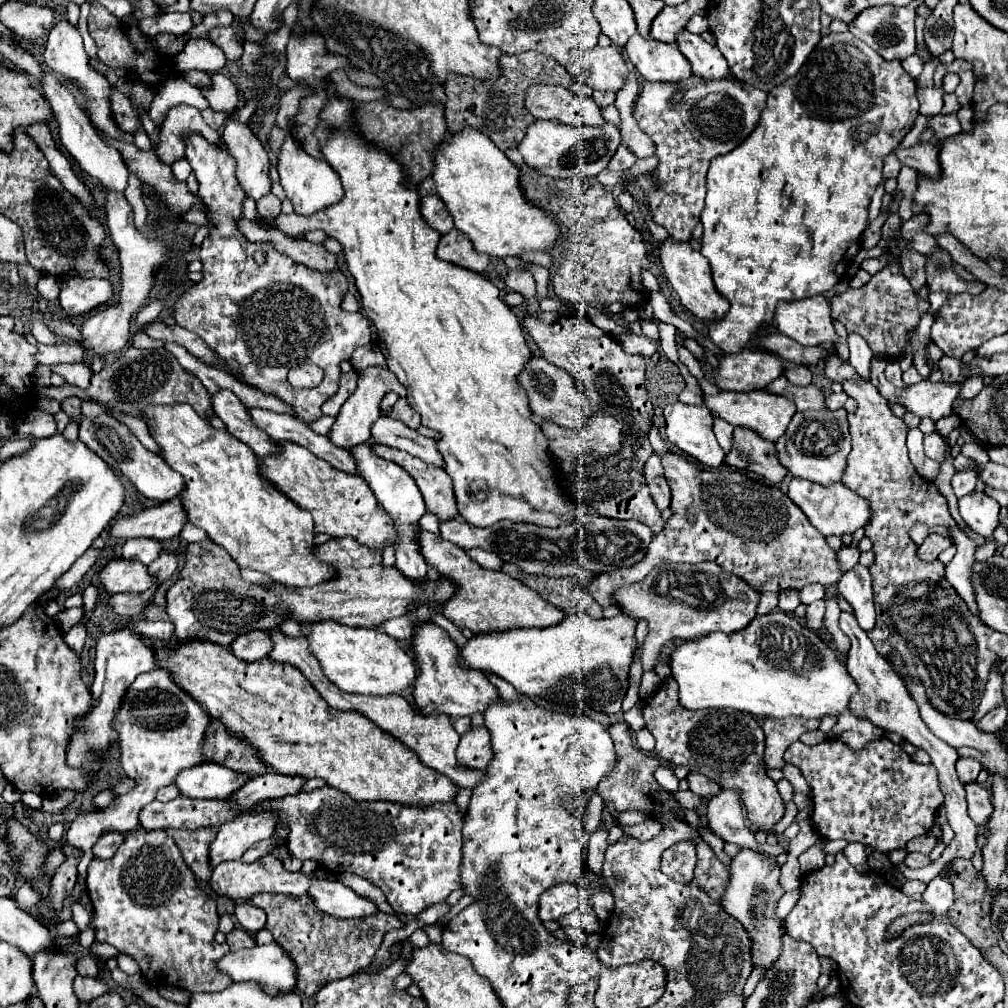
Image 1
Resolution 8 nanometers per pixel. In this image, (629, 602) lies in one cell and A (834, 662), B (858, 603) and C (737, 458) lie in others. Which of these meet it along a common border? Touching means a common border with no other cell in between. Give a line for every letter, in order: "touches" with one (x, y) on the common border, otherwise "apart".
A: touches (722, 631)
B: apart
C: apart

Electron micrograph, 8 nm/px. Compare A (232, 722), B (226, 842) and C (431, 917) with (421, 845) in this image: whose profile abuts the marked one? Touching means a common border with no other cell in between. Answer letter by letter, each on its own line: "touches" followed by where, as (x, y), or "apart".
A: touches (385, 801)
B: touches (269, 808)
C: touches (430, 905)

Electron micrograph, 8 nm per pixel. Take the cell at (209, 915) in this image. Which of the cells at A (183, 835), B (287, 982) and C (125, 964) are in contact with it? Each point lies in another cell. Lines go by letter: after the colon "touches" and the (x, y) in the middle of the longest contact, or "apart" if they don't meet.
A: touches (182, 854)
B: touches (223, 970)
C: touches (133, 959)

